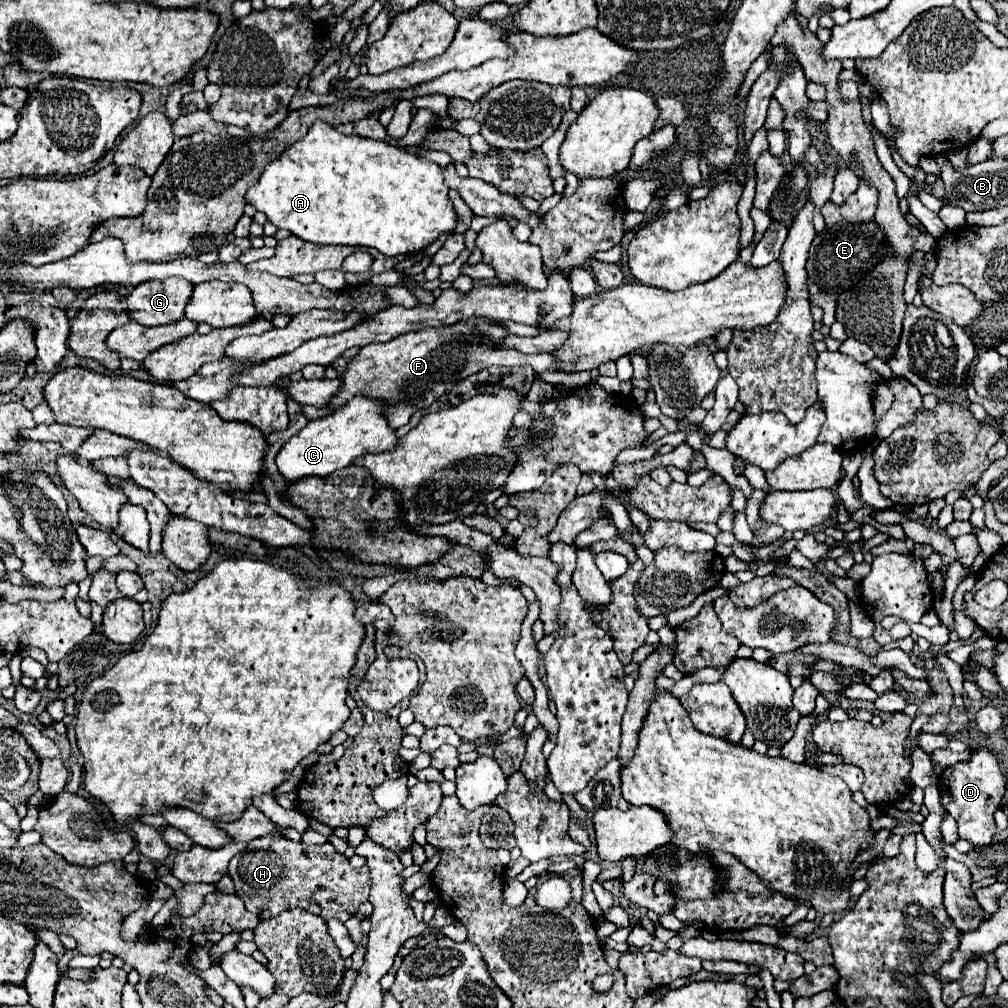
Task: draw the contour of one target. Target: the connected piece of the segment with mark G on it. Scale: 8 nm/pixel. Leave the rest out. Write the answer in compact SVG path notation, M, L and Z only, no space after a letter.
M166 278L166 280L146 280L128 294L128 312L130 316L144 326L162 326L184 318L184 306L192 294L192 284L184 278Z

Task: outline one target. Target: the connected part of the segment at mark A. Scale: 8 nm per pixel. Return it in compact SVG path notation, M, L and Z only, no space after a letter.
M316 120L302 140L288 146L264 168L260 180L246 192L246 204L264 212L276 228L286 228L306 242L370 246L384 256L420 252L442 232L456 226L456 212L448 198L448 188L444 188L442 168L438 164L384 140L344 136L324 120Z

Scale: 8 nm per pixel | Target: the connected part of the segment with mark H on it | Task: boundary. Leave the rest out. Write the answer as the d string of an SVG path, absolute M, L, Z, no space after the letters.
M266 834L252 840L244 852L230 860L228 874L232 876L236 894L244 900L246 908L262 920L298 906L324 920L338 918L340 922L346 922L354 916L358 906L368 900L372 888L370 868L352 868L350 860L334 850L332 842L310 846L302 840L294 842L280 834Z

